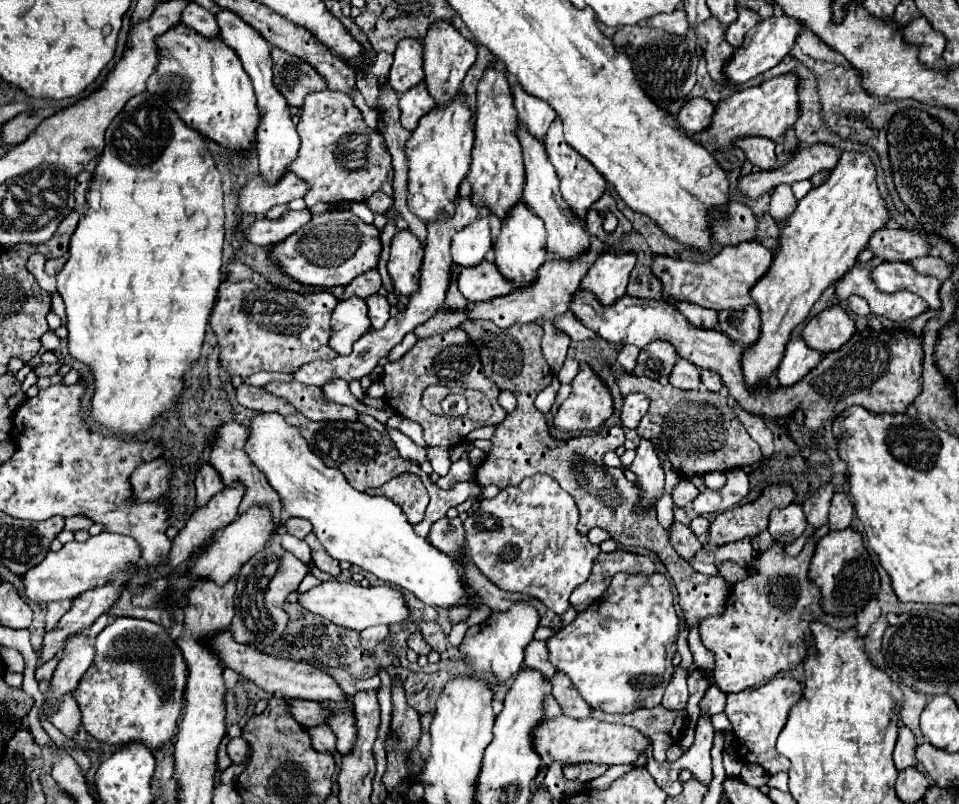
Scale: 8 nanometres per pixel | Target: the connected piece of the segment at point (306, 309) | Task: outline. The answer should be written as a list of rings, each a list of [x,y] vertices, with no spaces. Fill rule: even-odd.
[[[230,262],[228,280],[218,290],[218,302],[212,314],[212,330],[218,336],[220,344],[220,364],[228,374],[250,376],[252,372],[294,372],[306,362],[312,360],[332,360],[338,354],[328,346],[330,338],[330,314],[336,306],[336,298],[328,292],[314,294],[296,294],[272,288],[260,274],[252,272],[240,262]]]

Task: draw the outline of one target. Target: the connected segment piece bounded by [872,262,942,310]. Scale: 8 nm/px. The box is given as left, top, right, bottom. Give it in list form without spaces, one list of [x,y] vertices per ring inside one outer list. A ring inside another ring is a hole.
[[[882,262],[872,270],[874,280],[882,292],[898,292],[898,290],[910,290],[918,296],[922,296],[932,310],[940,310],[942,302],[938,298],[940,280],[934,276],[918,274],[910,264],[894,264],[894,262]]]

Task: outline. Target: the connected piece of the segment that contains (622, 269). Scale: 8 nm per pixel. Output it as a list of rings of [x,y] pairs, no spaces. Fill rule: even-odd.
[[[604,250],[590,266],[590,272],[582,278],[580,288],[590,290],[604,306],[610,306],[614,304],[614,300],[626,294],[628,278],[634,264],[634,252],[618,256],[612,250]]]

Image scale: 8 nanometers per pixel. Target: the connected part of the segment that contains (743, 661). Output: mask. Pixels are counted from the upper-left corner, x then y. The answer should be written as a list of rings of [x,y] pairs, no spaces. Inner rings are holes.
[[[810,534],[802,552],[790,558],[784,552],[784,542],[774,540],[768,550],[754,556],[748,566],[748,576],[730,588],[724,612],[700,622],[700,640],[716,656],[714,680],[724,694],[754,688],[778,672],[796,668],[804,660],[812,620],[842,630],[854,626],[854,616],[828,616],[822,610],[820,588],[808,580],[814,548],[816,540]],[[762,656],[766,662],[764,666]]]

